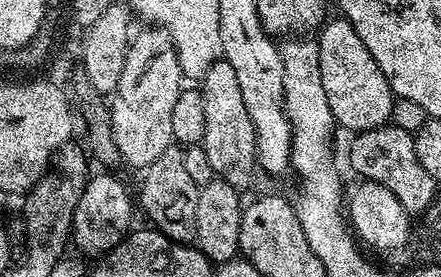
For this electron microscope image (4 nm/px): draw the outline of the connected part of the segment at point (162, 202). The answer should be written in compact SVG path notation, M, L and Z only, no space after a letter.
M174 145L163 149L151 165L144 168L145 180L141 183L141 199L139 195L139 207L149 214L149 219L156 230L162 231L168 239L177 243L189 243L197 234L197 192L195 181L187 173L183 157L185 147Z

